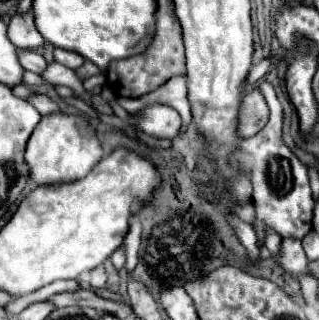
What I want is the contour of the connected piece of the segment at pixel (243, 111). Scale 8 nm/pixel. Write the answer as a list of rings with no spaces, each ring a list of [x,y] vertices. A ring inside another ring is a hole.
[[[259,89],[247,91],[239,109],[239,129],[241,129],[239,133],[243,137],[251,137],[259,129],[263,129],[267,121],[269,121],[269,107],[265,103],[263,93]]]

